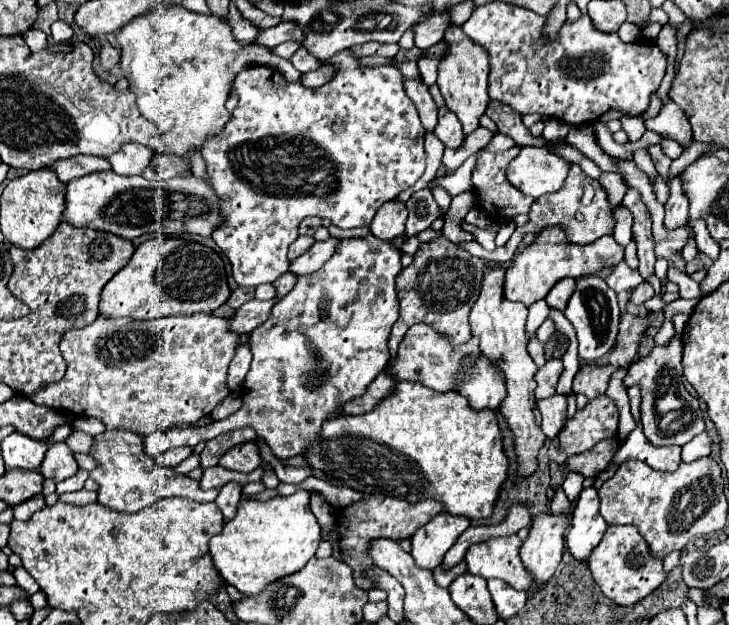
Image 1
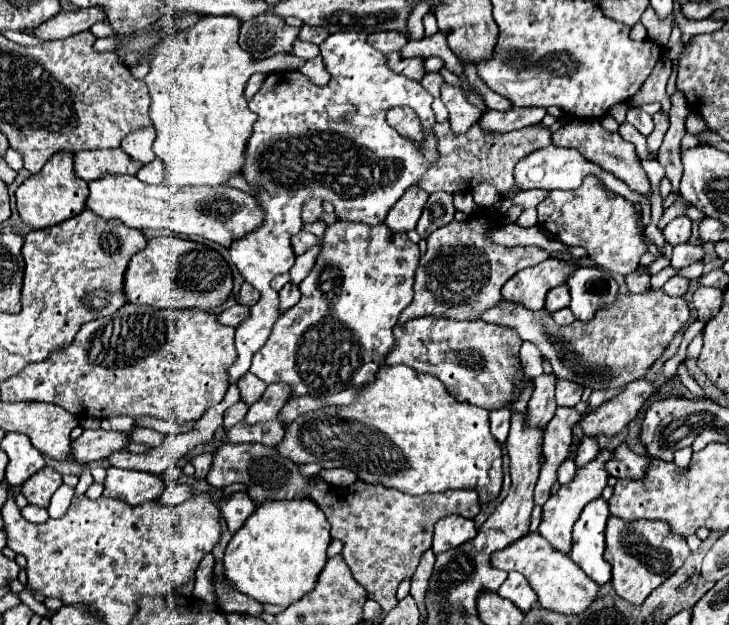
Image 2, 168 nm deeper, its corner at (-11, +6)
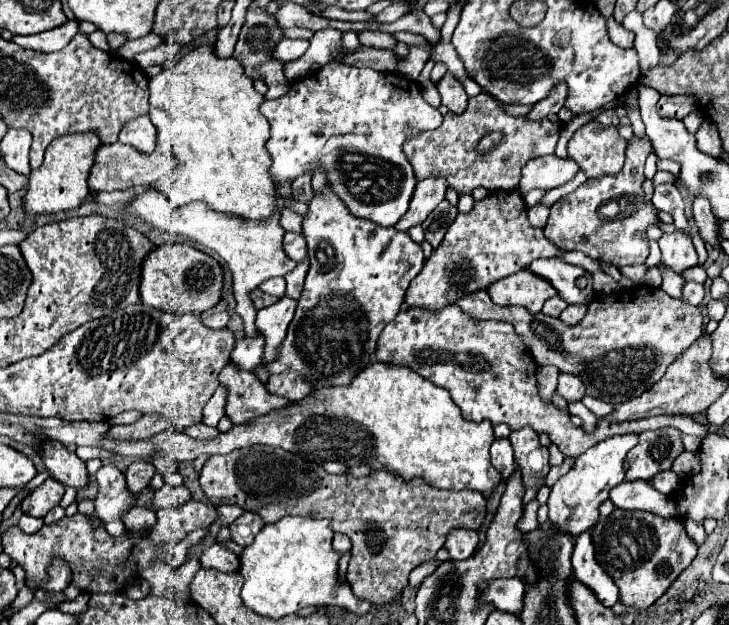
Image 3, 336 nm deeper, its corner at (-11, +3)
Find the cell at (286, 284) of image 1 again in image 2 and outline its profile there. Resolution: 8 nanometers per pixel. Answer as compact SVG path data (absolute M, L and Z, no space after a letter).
M288 282L288 284L286 284L278 294L280 294L280 312L284 312L284 310L292 308L292 306L300 300L298 286L296 286L296 284L292 284L292 282Z

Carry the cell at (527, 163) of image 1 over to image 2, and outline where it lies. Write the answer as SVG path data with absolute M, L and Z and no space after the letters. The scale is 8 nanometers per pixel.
M546 146L546 148L540 148L536 152L530 152L528 156L524 156L516 168L514 168L514 178L516 178L516 192L520 190L528 190L528 188L540 188L540 190L574 190L574 188L580 188L584 176L588 174L594 174L598 176L598 180L612 192L624 196L626 200L630 202L640 202L642 204L642 212L644 212L644 226L648 226L650 222L650 212L648 212L648 202L638 196L636 192L632 192L624 182L620 182L618 178L614 178L610 172L604 172L604 168L600 168L598 164L592 164L590 160L584 160L584 156L580 156L580 152L576 152L574 148L556 148L556 146Z

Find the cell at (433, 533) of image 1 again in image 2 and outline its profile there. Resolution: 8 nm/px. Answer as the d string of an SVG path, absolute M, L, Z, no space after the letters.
M444 516L434 526L434 554L458 548L460 544L472 540L476 536L474 522L464 516Z

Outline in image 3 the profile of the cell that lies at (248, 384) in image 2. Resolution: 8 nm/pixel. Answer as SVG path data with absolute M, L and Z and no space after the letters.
M230 363L222 367L218 381L228 391L228 403L224 405L224 413L234 425L246 423L254 417L266 415L290 403L284 397L268 393L254 373L240 371Z

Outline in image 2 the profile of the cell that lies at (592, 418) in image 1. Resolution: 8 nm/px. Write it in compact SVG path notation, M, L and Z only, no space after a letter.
M636 380L626 386L626 390L612 400L604 402L596 410L588 412L580 420L580 428L586 436L616 436L622 428L638 414L644 400L656 392L654 384L646 380Z

